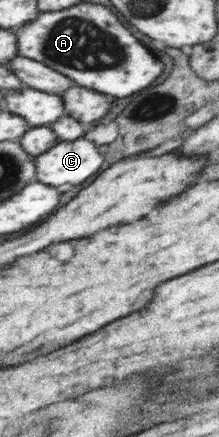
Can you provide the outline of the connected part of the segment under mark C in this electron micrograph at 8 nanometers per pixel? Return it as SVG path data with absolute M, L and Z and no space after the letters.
M89 138L56 141L48 151L35 156L35 181L44 185L80 185L92 177L104 163L105 155Z

